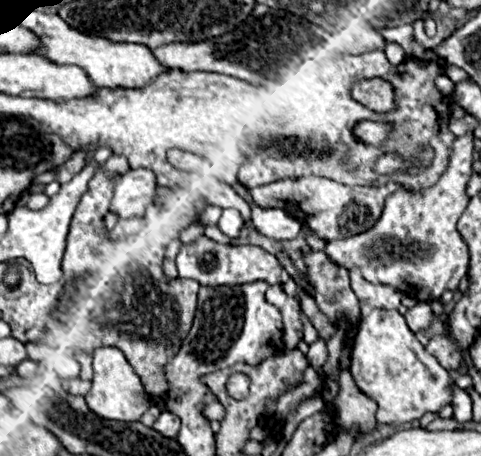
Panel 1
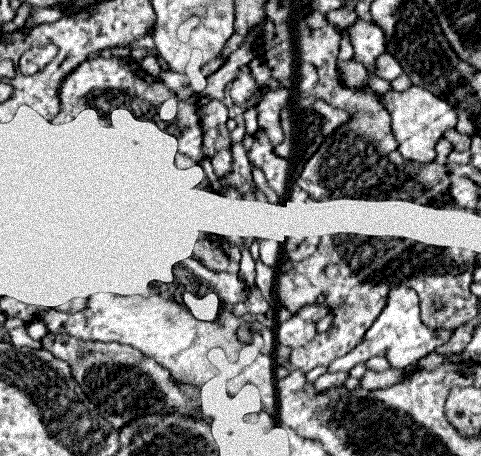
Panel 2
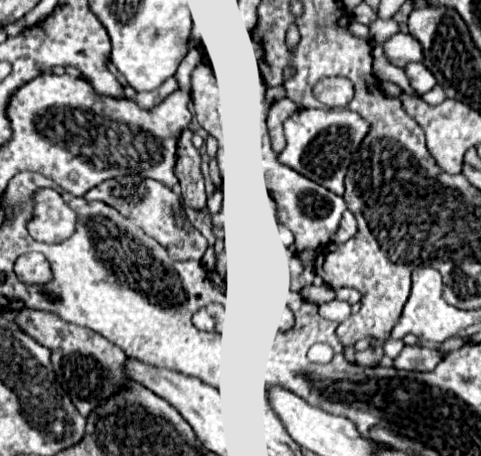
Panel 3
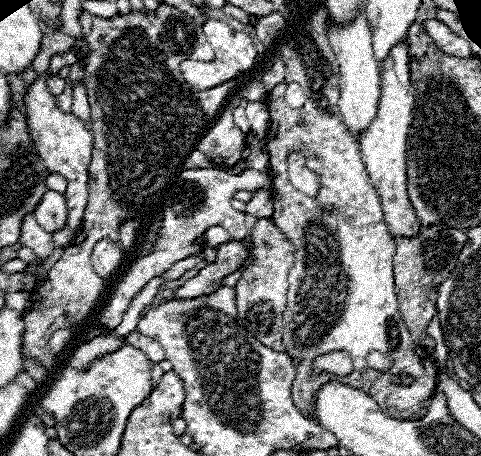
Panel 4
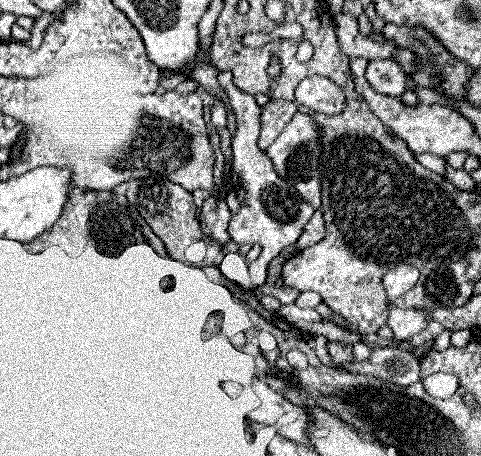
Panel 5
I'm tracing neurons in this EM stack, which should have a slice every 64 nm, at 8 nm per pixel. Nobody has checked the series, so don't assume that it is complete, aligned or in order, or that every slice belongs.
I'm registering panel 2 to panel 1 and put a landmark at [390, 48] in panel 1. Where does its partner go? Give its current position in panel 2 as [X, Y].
[42, 334]

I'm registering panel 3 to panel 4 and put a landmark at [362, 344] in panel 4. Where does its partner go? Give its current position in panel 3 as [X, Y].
[52, 262]

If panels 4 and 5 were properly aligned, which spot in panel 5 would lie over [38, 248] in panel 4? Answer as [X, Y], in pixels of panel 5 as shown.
[368, 45]

